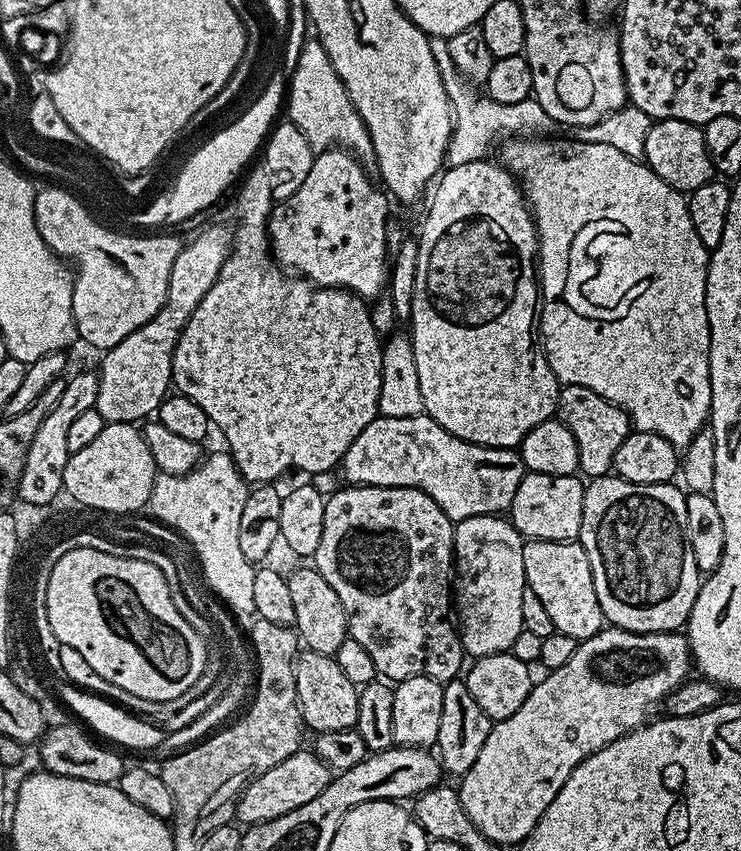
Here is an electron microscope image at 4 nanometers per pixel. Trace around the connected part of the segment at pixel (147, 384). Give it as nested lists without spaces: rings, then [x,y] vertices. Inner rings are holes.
[[[212,224],[204,228],[192,241],[180,249],[174,266],[170,266],[170,278],[166,290],[166,304],[152,320],[146,322],[134,334],[126,334],[118,346],[107,349],[98,367],[98,396],[96,409],[109,424],[136,424],[155,417],[160,403],[170,395],[172,359],[180,332],[190,322],[190,314],[198,310],[198,302],[206,298],[210,286],[218,278],[222,266],[232,255],[234,232],[224,224]]]

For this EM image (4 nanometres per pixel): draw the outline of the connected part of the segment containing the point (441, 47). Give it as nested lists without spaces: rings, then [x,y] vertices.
[[[432,36],[429,37],[429,42],[430,52],[438,65],[447,98],[452,104],[453,128],[445,156],[445,163],[449,167],[485,159],[490,154],[488,153],[490,148],[498,141],[501,143],[507,138],[536,138],[541,134],[551,133],[548,131],[554,128],[554,122],[546,114],[546,110],[542,110],[542,106],[535,98],[513,104],[494,102],[471,80],[466,79],[454,65],[454,60],[450,57],[447,37]]]

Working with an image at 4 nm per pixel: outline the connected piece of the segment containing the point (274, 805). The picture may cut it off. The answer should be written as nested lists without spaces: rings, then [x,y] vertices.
[[[301,750],[290,754],[290,758],[278,762],[278,766],[270,766],[270,770],[266,770],[260,776],[255,776],[245,786],[244,791],[235,801],[235,819],[241,825],[251,826],[270,822],[274,818],[282,818],[282,814],[290,814],[290,810],[298,810],[298,806],[306,806],[306,802],[318,798],[318,794],[326,790],[333,775],[332,769],[317,758],[315,751]]]

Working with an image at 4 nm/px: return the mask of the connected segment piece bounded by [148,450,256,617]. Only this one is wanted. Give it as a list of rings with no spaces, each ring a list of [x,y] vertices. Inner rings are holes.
[[[221,450],[196,465],[195,470],[186,475],[166,475],[159,473],[151,490],[148,503],[149,510],[166,525],[179,532],[192,544],[197,558],[200,560],[202,572],[211,590],[218,594],[219,601],[226,603],[235,615],[242,614],[251,617],[254,606],[254,574],[255,565],[252,565],[239,545],[239,519],[242,518],[243,507],[246,506],[250,486],[246,479],[237,470],[231,453]]]

